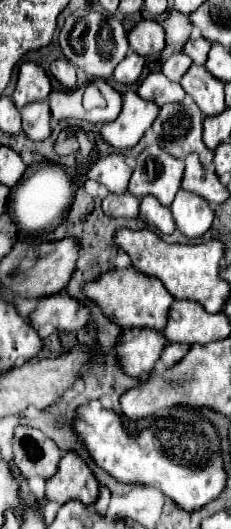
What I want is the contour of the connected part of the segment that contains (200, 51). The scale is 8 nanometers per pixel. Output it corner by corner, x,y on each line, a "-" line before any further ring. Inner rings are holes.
193,35
189,41
187,41
187,45
183,47
183,53
187,53
191,59
193,59
193,63
197,63
197,65
205,65
205,61
207,61
207,51
211,49
211,43
207,43
207,39
203,39
201,35

